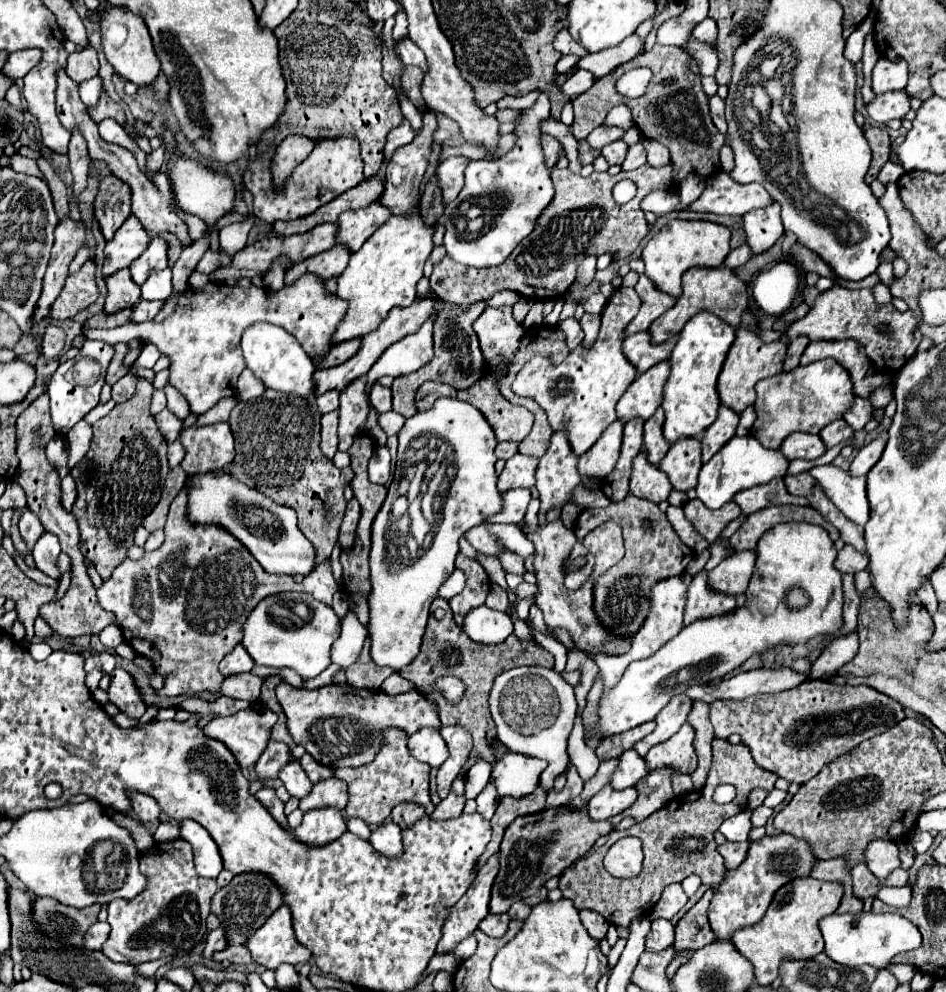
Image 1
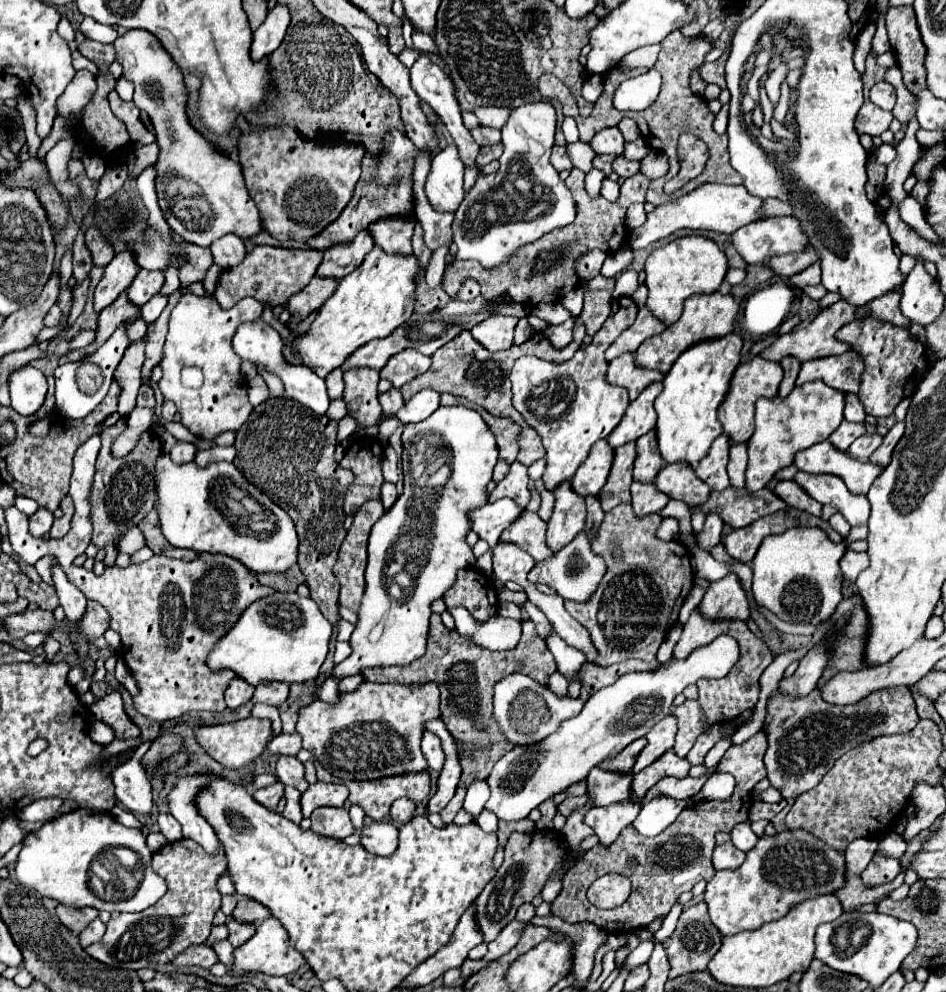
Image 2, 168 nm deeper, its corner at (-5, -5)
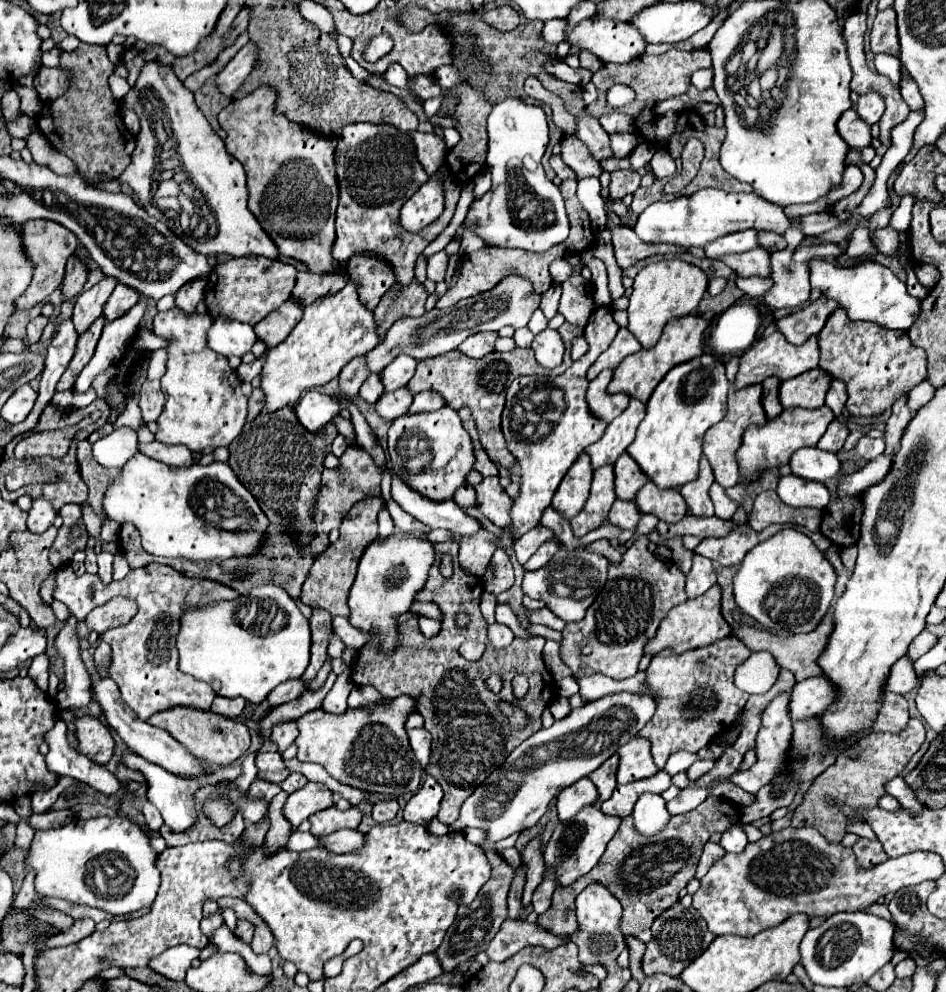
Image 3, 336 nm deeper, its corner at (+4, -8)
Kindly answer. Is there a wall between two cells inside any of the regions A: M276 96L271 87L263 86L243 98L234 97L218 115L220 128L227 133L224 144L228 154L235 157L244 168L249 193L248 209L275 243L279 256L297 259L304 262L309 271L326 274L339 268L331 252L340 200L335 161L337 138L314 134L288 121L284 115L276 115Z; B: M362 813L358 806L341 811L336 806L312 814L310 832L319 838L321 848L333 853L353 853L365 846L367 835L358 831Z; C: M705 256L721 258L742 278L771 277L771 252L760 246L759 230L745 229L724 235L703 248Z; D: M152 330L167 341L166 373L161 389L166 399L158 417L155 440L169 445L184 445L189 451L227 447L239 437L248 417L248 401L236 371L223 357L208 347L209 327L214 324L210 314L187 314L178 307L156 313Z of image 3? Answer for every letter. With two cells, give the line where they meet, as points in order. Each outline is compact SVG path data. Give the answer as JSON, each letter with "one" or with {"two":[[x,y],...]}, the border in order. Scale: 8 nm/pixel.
{"A":"one","B":{"two":[[356,829],[340,828],[319,838]]},"C":{"two":[[760,247],[756,246],[750,250],[720,257]]},"D":"one"}

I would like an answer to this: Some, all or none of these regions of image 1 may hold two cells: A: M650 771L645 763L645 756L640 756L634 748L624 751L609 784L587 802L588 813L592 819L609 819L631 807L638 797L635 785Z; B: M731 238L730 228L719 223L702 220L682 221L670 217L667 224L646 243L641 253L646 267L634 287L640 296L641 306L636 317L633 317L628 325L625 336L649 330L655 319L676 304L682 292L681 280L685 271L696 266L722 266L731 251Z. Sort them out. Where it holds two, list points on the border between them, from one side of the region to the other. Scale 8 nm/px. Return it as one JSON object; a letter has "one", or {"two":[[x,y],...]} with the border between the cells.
{"A":{"two":[[609,783],[617,789],[627,786],[634,787]]},"B":{"two":[[644,272],[662,290],[677,297]]}}

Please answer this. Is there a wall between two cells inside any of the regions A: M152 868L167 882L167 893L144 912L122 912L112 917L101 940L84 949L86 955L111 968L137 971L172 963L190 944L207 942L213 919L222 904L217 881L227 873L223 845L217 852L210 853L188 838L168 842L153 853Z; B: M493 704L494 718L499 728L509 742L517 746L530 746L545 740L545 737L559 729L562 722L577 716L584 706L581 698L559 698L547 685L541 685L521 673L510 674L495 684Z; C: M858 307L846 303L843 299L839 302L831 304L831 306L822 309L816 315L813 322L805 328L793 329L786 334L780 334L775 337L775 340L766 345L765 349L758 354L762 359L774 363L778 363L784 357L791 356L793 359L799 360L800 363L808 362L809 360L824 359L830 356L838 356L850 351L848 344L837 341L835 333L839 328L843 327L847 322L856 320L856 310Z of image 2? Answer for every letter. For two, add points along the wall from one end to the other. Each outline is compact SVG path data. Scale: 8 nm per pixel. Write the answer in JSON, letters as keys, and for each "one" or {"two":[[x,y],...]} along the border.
{"A":"one","B":"one","C":"one"}

